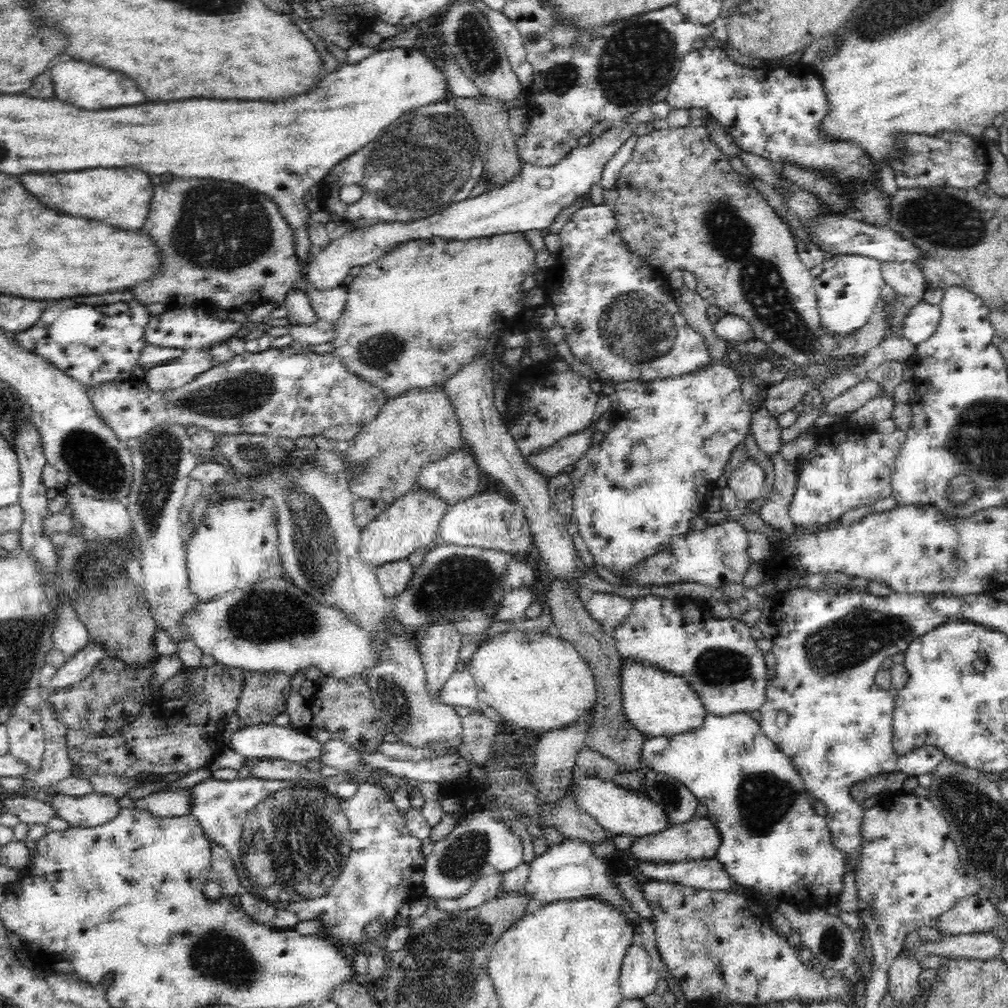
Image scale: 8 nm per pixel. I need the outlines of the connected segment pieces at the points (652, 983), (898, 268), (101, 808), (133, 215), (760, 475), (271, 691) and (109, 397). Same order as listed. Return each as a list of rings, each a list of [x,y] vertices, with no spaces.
[[[632,943],[621,964],[621,995],[628,1000],[642,999],[655,992],[660,976],[658,970],[652,968],[652,958],[646,949]]]
[[[881,262],[885,284],[890,284],[896,293],[922,297],[927,291],[922,271],[912,262]]]
[[[92,792],[84,797],[57,795],[51,806],[57,816],[71,827],[95,828],[115,820],[120,813],[118,799],[114,796]]]
[[[94,168],[82,172],[36,172],[17,176],[30,194],[40,198],[50,210],[66,216],[80,216],[112,224],[120,230],[140,230],[150,212],[154,184],[147,172],[136,168]]]
[[[749,458],[732,472],[727,480],[727,486],[740,501],[753,501],[767,495],[764,478],[764,468],[756,460]]]
[[[245,671],[245,687],[238,698],[241,726],[272,724],[286,710],[287,691],[292,676],[283,672]]]
[[[294,344],[284,349],[268,349],[258,353],[235,355],[231,362],[217,363],[211,370],[200,374],[188,384],[175,389],[149,388],[145,382],[133,380],[85,387],[92,410],[114,431],[115,439],[122,442],[139,438],[162,423],[181,424],[183,427],[206,428],[218,436],[262,434],[272,438],[297,439],[313,437],[333,426],[368,424],[389,399],[373,384],[362,384],[358,376],[350,376],[334,356],[297,349]]]

